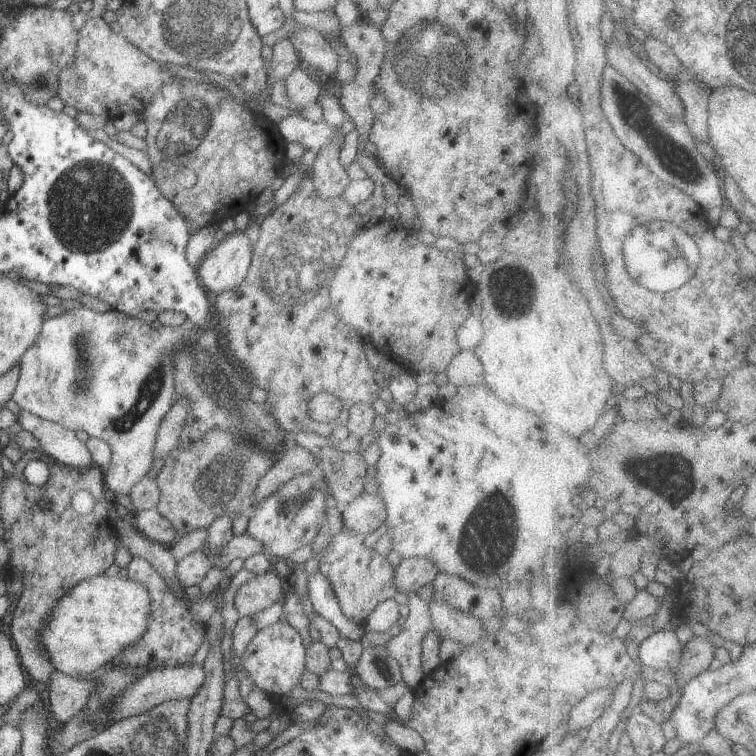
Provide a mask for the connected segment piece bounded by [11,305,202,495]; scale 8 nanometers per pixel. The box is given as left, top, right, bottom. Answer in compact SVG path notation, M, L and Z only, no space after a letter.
M81 305L60 315L46 317L40 336L27 348L18 364L20 378L11 399L21 410L76 432L84 430L90 437L110 445L112 464L104 475L110 495L129 494L152 470L158 428L178 398L174 352L196 342L198 332L202 330L189 320L176 327L152 328L151 325L118 310L97 312Z

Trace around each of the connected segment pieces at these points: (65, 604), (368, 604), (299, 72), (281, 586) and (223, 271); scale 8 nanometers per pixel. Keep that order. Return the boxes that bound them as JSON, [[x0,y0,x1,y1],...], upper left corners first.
[[38,576,150,678],[317,526,398,628],[284,64,321,108],[234,569,286,617],[196,231,253,298]]

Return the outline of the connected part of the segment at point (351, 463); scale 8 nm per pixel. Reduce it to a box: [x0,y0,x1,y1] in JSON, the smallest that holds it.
[296,432,369,510]

